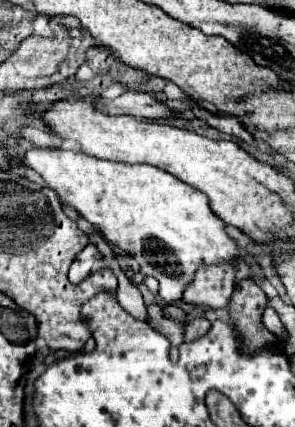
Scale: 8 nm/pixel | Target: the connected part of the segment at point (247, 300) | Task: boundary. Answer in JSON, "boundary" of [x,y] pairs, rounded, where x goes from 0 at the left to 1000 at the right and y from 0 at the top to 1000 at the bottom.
{"boundary":[[[854,651],[807,656],[780,707],[780,740],[786,740],[786,759],[807,763],[807,773],[820,773],[820,792],[834,792],[834,810],[841,806],[888,810],[888,801],[902,801],[908,810],[936,801],[929,782],[908,778],[881,754],[895,721],[902,721],[895,679]]]}

